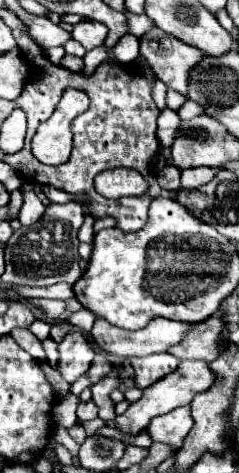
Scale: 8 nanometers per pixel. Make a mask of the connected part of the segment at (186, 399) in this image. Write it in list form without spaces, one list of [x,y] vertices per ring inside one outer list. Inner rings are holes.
[[[184,360],[184,362],[180,362],[180,366],[172,374],[168,374],[168,376],[160,378],[160,382],[154,382],[152,386],[148,386],[142,392],[142,398],[132,402],[124,414],[116,416],[116,420],[114,420],[116,430],[120,430],[122,434],[130,434],[130,436],[140,434],[148,426],[150,418],[168,414],[168,412],[172,412],[180,406],[188,406],[192,402],[192,398],[196,394],[208,390],[212,386],[212,382],[214,382],[214,374],[208,368],[208,362],[204,362],[204,360]]]

